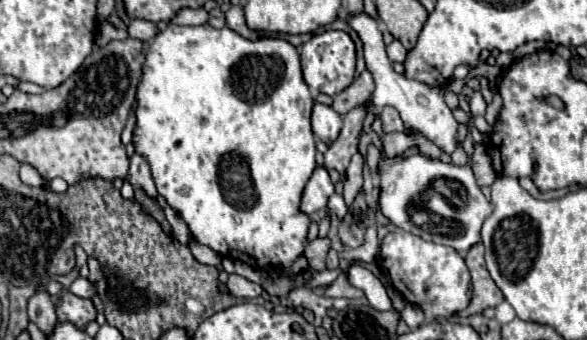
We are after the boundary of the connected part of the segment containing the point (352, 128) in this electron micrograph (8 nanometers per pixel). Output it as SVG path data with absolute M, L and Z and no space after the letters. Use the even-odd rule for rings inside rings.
M363 104L345 114L343 130L341 130L339 138L323 154L321 166L325 166L327 170L337 170L337 172L347 170L351 156L357 152L357 144L359 144L359 138L363 132L363 120L365 120L367 112L369 112L369 108Z

